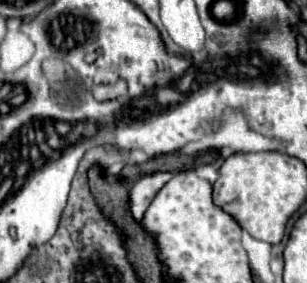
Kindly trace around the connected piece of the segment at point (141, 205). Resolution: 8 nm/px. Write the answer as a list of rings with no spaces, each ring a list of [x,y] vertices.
[[[154,173],[140,177],[134,181],[128,189],[128,203],[132,203],[132,217],[142,219],[144,211],[148,209],[150,201],[156,197],[156,193],[170,181],[170,173]]]

